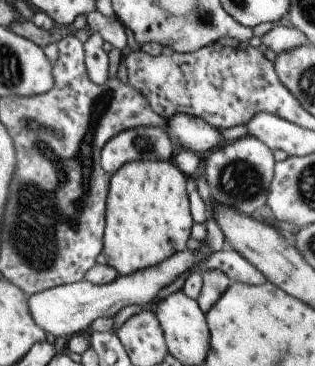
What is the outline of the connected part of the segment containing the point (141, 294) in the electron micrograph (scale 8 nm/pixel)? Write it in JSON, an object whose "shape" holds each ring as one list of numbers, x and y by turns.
{"shape":[[206,238,201,241,199,251,189,251,185,247,183,251,165,259,161,265,153,265,143,271,135,271,131,275,119,276,105,285,93,285,83,280,35,293,28,296,27,307,33,321,36,321,46,333,67,339,72,335,85,333,89,330,91,323,99,318,109,323,121,309,127,306,138,305,143,309,150,308,158,300,158,294,162,289,175,282,183,273,191,271,195,265,201,265,207,257,213,255,216,249,217,244]]}

